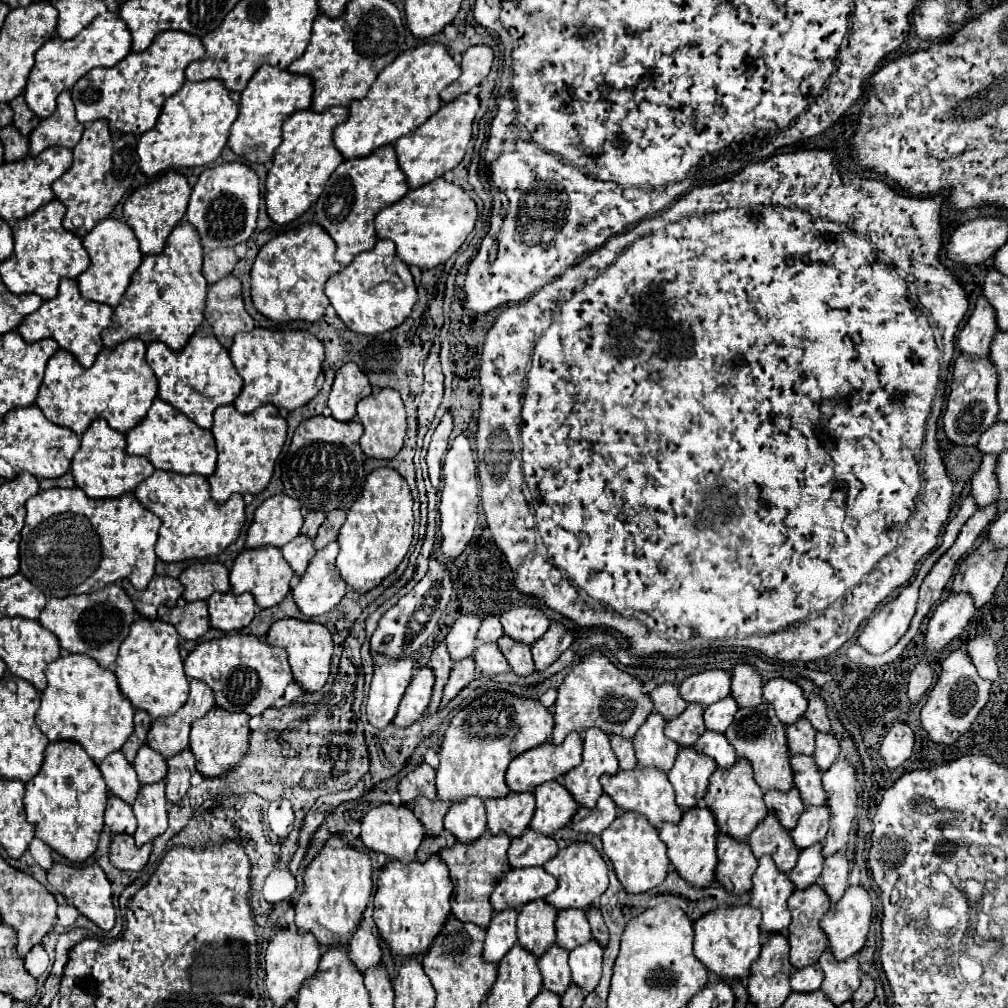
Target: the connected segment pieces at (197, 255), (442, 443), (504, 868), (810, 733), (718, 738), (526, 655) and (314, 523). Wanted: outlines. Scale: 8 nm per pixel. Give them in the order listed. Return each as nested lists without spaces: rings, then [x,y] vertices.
[[[180,222],[168,236],[164,250],[160,254],[144,256],[140,268],[134,272],[126,294],[114,308],[112,326],[102,334],[104,344],[112,348],[118,342],[140,338],[146,344],[160,340],[172,350],[184,348],[204,320],[208,282],[202,274],[202,262],[204,252],[198,230],[194,230],[190,222]]]
[[[450,410],[442,416],[440,424],[436,426],[434,434],[432,434],[432,442],[428,446],[428,454],[426,454],[426,462],[428,462],[428,474],[430,474],[430,482],[434,488],[440,486],[440,474],[442,474],[442,456],[448,450],[448,442],[450,442],[450,434],[452,434],[452,426],[454,426],[454,418],[450,414]]]
[[[486,828],[486,832],[474,842],[456,842],[452,848],[440,850],[440,856],[446,860],[450,878],[454,884],[454,894],[452,894],[450,904],[452,904],[452,912],[456,914],[456,918],[464,922],[474,922],[482,928],[488,926],[492,912],[494,912],[490,904],[490,894],[496,888],[496,882],[502,878],[502,874],[510,870],[510,862],[506,856],[508,846],[510,846],[508,834],[504,832],[492,834]]]
[[[802,716],[800,722],[786,726],[786,736],[788,736],[790,754],[812,754],[814,752],[816,728],[812,728],[806,716]]]
[[[706,730],[698,742],[694,744],[694,748],[710,758],[716,760],[718,766],[722,768],[730,768],[736,762],[736,752],[732,750],[732,744],[726,740],[724,734],[714,732],[714,730]]]
[[[500,636],[498,640],[500,650],[504,652],[510,668],[520,674],[520,676],[528,676],[534,672],[534,660],[532,660],[532,644],[524,646],[524,642],[516,642],[510,636]]]
[[[316,510],[316,512],[310,512],[306,518],[304,518],[304,526],[302,526],[302,532],[310,538],[316,536],[316,530],[320,528],[320,524],[324,522],[326,514],[322,510]]]

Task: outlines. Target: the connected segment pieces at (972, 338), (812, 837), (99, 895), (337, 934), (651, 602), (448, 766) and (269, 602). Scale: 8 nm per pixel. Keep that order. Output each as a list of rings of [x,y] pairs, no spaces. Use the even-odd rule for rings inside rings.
[[[984,294],[978,296],[974,312],[970,314],[968,322],[964,324],[958,336],[958,348],[968,356],[980,356],[990,352],[990,342],[998,332],[996,314]]]
[[[826,804],[822,806],[806,806],[796,828],[792,830],[792,838],[798,848],[808,848],[816,842],[822,842],[828,832],[830,810]]]
[[[56,862],[48,870],[48,882],[66,898],[74,902],[80,914],[90,918],[94,924],[98,924],[102,930],[110,930],[114,926],[114,904],[112,904],[112,890],[110,890],[110,880],[106,878],[104,870],[98,864],[92,866],[68,866]]]
[[[332,834],[304,870],[304,892],[294,902],[296,926],[300,932],[312,932],[322,946],[330,946],[334,942],[348,944],[348,934],[352,934],[360,924],[370,894],[372,860],[368,852],[352,848],[344,836]]]
[[[828,148],[828,150],[798,150],[798,152],[790,152],[790,154],[778,154],[778,156],[772,156],[772,158],[766,158],[766,160],[760,160],[760,162],[752,162],[752,164],[748,164],[748,166],[746,166],[746,168],[744,168],[744,170],[742,170],[742,172],[738,172],[738,174],[736,174],[736,176],[735,176],[735,177],[734,177],[734,178],[730,178],[730,180],[724,180],[724,181],[723,181],[723,182],[721,182],[721,183],[714,183],[714,184],[709,184],[709,185],[707,185],[707,184],[702,184],[702,185],[699,185],[699,186],[696,186],[696,187],[694,187],[694,188],[693,188],[693,190],[691,190],[691,191],[690,191],[690,192],[688,192],[688,193],[686,193],[686,194],[684,194],[684,196],[682,196],[682,197],[681,197],[681,198],[680,198],[680,199],[679,199],[679,200],[677,200],[677,201],[676,201],[676,202],[675,202],[675,203],[673,203],[673,204],[672,204],[672,205],[671,205],[671,207],[670,207],[670,208],[669,208],[669,209],[668,209],[668,210],[667,210],[667,211],[666,211],[666,212],[665,212],[665,214],[666,214],[666,218],[667,218],[667,221],[669,221],[669,222],[664,222],[664,218],[662,218],[662,216],[656,216],[656,218],[646,218],[646,220],[644,220],[644,222],[640,222],[640,224],[638,224],[638,226],[634,226],[634,228],[632,228],[632,230],[628,230],[628,232],[622,232],[622,234],[618,234],[618,236],[616,236],[616,238],[610,238],[610,240],[608,240],[608,242],[606,242],[606,244],[604,244],[604,246],[602,246],[602,248],[600,248],[600,250],[596,250],[596,252],[592,252],[592,254],[590,254],[590,256],[588,256],[588,258],[584,258],[584,260],[582,260],[582,262],[580,262],[580,264],[576,264],[576,268],[574,268],[574,272],[578,272],[578,276],[582,276],[582,278],[584,278],[584,290],[574,290],[574,296],[572,296],[572,298],[570,298],[570,300],[568,300],[568,302],[564,302],[564,310],[560,310],[560,314],[558,314],[558,316],[556,316],[556,318],[554,318],[554,322],[552,322],[552,318],[553,318],[553,314],[554,314],[554,313],[553,313],[553,312],[554,312],[554,311],[555,311],[555,310],[556,310],[556,309],[557,309],[557,307],[558,307],[558,305],[559,305],[559,304],[560,304],[560,303],[561,303],[561,302],[560,302],[560,300],[556,300],[556,296],[552,296],[552,298],[551,298],[551,290],[546,290],[546,286],[545,286],[545,287],[543,287],[543,288],[542,288],[542,289],[541,289],[541,290],[539,290],[539,291],[538,291],[538,292],[537,292],[537,293],[536,293],[536,294],[534,294],[534,296],[532,296],[532,298],[528,298],[528,300],[524,300],[524,302],[518,302],[518,304],[512,304],[512,306],[508,306],[508,308],[506,308],[506,310],[502,310],[502,314],[500,314],[500,316],[498,316],[498,320],[496,320],[496,322],[494,322],[494,326],[492,326],[492,328],[490,328],[490,330],[488,330],[488,334],[486,334],[486,342],[484,342],[484,350],[482,350],[482,364],[480,364],[480,386],[482,386],[482,402],[480,402],[480,418],[478,418],[478,430],[476,430],[476,456],[478,456],[478,478],[480,478],[480,482],[482,482],[482,506],[484,506],[484,512],[486,512],[486,522],[488,522],[488,528],[490,528],[490,530],[492,530],[492,536],[494,536],[494,542],[496,542],[496,544],[498,544],[498,548],[500,548],[500,550],[502,550],[502,552],[504,552],[504,556],[506,556],[506,560],[508,560],[508,564],[510,564],[510,568],[516,568],[516,574],[514,574],[514,584],[516,584],[516,588],[518,588],[518,590],[522,590],[522,592],[526,592],[526,594],[532,594],[532,596],[536,596],[536,598],[542,598],[542,600],[544,600],[544,602],[546,602],[546,604],[548,604],[548,606],[550,606],[550,608],[552,608],[552,610],[556,610],[556,612],[560,612],[560,614],[564,614],[564,616],[566,616],[566,618],[570,618],[570,620],[572,620],[572,622],[576,622],[576,624],[578,624],[578,626],[582,626],[582,628],[584,628],[584,626],[606,626],[606,628],[614,628],[614,630],[618,630],[618,632],[622,632],[622,634],[624,634],[624,636],[628,636],[628,638],[630,638],[630,644],[632,644],[632,648],[630,648],[630,654],[632,654],[632,656],[648,656],[648,654],[652,654],[652,652],[666,652],[666,650],[668,650],[668,652],[678,652],[678,650],[688,650],[688,648],[690,648],[690,646],[688,646],[688,644],[684,644],[684,642],[682,642],[682,640],[688,640],[688,638],[691,638],[691,641],[692,641],[692,644],[693,644],[693,645],[695,645],[695,646],[694,646],[694,649],[696,649],[696,650],[699,650],[699,651],[703,651],[703,650],[712,650],[712,649],[713,649],[713,650],[717,650],[717,649],[719,649],[719,648],[727,648],[727,647],[740,647],[740,646],[741,646],[741,647],[743,647],[743,648],[752,648],[752,650],[758,650],[758,652],[762,652],[762,654],[766,654],[766,656],[770,656],[770,658],[774,658],[774,660],[784,660],[784,662],[794,662],[794,660],[802,660],[802,662],[810,662],[810,660],[818,660],[818,658],[824,658],[824,656],[828,656],[828,654],[832,654],[832,652],[836,652],[836,650],[838,650],[838,648],[840,648],[840,646],[842,646],[842,644],[846,644],[846,642],[848,642],[848,640],[852,640],[852,638],[854,638],[854,634],[856,634],[856,630],[858,630],[858,626],[860,626],[860,624],[862,624],[862,622],[864,622],[864,620],[868,620],[868,618],[870,618],[870,616],[872,616],[872,614],[874,614],[874,610],[876,610],[876,608],[878,608],[878,604],[880,604],[880,602],[882,602],[882,600],[886,600],[886,598],[888,598],[888,596],[890,596],[890,594],[892,594],[892,592],[894,592],[894,590],[896,590],[896,588],[898,588],[898,586],[902,586],[902,584],[906,584],[906,582],[908,582],[908,580],[910,580],[910,578],[912,578],[912,574],[914,574],[914,570],[916,570],[916,564],[918,564],[918,560],[920,560],[920,558],[924,558],[924,556],[926,556],[926,554],[928,554],[928,552],[930,552],[930,550],[932,550],[932,548],[934,548],[934,546],[936,546],[936,544],[938,544],[938,534],[940,534],[940,530],[942,530],[942,526],[944,526],[944,522],[946,522],[946,520],[948,520],[948,514],[950,514],[950,508],[952,508],[952,496],[954,496],[954,484],[952,484],[952,480],[950,480],[950,476],[948,476],[948,472],[946,472],[946,466],[944,466],[944,460],[942,460],[942,452],[940,452],[940,446],[938,446],[938,438],[936,438],[936,434],[938,434],[938,421],[939,421],[939,419],[940,419],[940,417],[941,417],[941,415],[942,415],[942,413],[943,413],[943,403],[944,403],[944,402],[945,402],[945,399],[946,399],[946,393],[945,393],[945,387],[946,387],[946,386],[942,386],[942,384],[940,384],[940,386],[938,386],[938,382],[940,382],[940,362],[938,362],[938,360],[940,360],[940,356],[942,356],[942,350],[940,350],[940,348],[938,348],[938,344],[936,344],[936,340],[934,340],[934,330],[932,330],[932,326],[930,326],[930,322],[928,322],[928,318],[926,318],[926,314],[924,314],[924,312],[922,312],[922,310],[920,310],[920,308],[918,308],[918,314],[916,314],[916,310],[914,310],[914,306],[912,306],[912,304],[910,304],[910,298],[908,298],[908,286],[906,286],[906,282],[904,282],[904,278],[900,278],[900,274],[896,274],[896,270],[892,270],[892,266],[894,266],[894,268],[898,268],[898,270],[900,270],[900,272],[902,272],[902,274],[908,274],[908,282],[910,282],[910,284],[914,284],[914,288],[916,288],[916,292],[918,292],[918,300],[920,300],[920,302],[922,302],[922,306],[924,306],[924,308],[926,308],[926,310],[928,310],[928,312],[930,312],[930,316],[932,316],[932,322],[934,322],[934,324],[936,324],[936,326],[938,326],[938,328],[940,328],[940,330],[942,330],[942,338],[940,338],[940,344],[942,344],[942,348],[944,348],[944,356],[942,356],[942,366],[946,366],[946,364],[948,364],[948,362],[950,362],[950,360],[952,360],[952,354],[954,354],[954,338],[956,338],[956,332],[958,332],[958,326],[960,326],[960,322],[962,322],[962,318],[964,318],[964,314],[966,314],[966,310],[968,310],[968,300],[966,300],[966,292],[964,292],[964,288],[962,288],[962,284],[960,284],[960,282],[958,282],[958,280],[956,280],[956,274],[954,274],[954,272],[952,272],[952,270],[950,270],[950,268],[946,268],[946,266],[944,266],[944,264],[942,264],[942,262],[940,262],[940,256],[938,256],[938,254],[940,254],[940,248],[942,248],[942,222],[940,222],[940,208],[942,208],[942,202],[944,202],[944,198],[946,198],[946,192],[944,192],[944,194],[938,194],[938,196],[932,196],[932,198],[918,198],[918,196],[906,196],[906,194],[900,194],[900,192],[896,192],[896,190],[894,190],[894,188],[890,188],[890,186],[888,186],[888,184],[886,184],[886,182],[884,182],[884,180],[876,180],[876,178],[860,178],[860,182],[848,182],[848,180],[846,180],[846,178],[844,178],[844,176],[842,176],[842,172],[840,172],[840,160],[842,160],[842,158],[838,158],[838,156],[836,156],[836,150],[830,150],[830,148]],[[876,252],[880,252],[880,254],[884,254],[884,256],[886,256],[886,258],[890,258],[890,260],[892,260],[892,266],[888,266],[888,264],[886,264],[886,262],[880,262],[880,258],[878,258],[878,254],[876,254]],[[922,458],[924,458],[924,462],[925,462],[925,464],[924,464],[924,471],[923,471],[923,472],[921,472],[921,476],[922,476],[922,478],[924,478],[924,480],[925,480],[925,481],[926,481],[926,482],[924,482],[924,488],[922,488],[922,490],[920,490],[920,466],[922,466]],[[654,630],[658,630],[658,632],[664,632],[664,634],[666,634],[666,636],[670,636],[670,638],[676,638],[676,640],[680,640],[680,642],[682,642],[682,644],[678,644],[678,642],[668,642],[668,640],[666,640],[666,644],[664,644],[664,638],[660,638],[660,634],[656,634],[656,632],[654,632]]]
[[[506,690],[484,692],[460,708],[450,720],[440,744],[436,790],[440,800],[458,802],[466,796],[496,798],[510,792],[504,774],[512,758],[540,746],[552,734],[554,712],[538,698],[522,698]]]
[[[262,546],[262,548],[254,548],[254,550],[244,550],[242,554],[238,554],[238,558],[234,560],[234,566],[230,570],[230,586],[232,586],[234,594],[252,592],[254,600],[260,608],[270,608],[284,600],[284,596],[290,590],[292,576],[294,576],[292,568],[284,560],[280,548]]]

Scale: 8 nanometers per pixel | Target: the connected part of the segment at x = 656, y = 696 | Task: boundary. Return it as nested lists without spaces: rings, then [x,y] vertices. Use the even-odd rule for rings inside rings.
[[[664,682],[656,690],[652,690],[650,698],[654,702],[654,712],[662,714],[666,720],[676,718],[688,706],[688,702],[684,702],[684,698],[680,696],[678,686],[670,682]]]

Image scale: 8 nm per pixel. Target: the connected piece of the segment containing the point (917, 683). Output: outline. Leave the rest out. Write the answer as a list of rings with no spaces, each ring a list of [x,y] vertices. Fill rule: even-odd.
[[[918,662],[916,668],[910,674],[910,682],[908,682],[908,696],[910,700],[916,704],[918,700],[922,700],[922,696],[928,692],[930,684],[934,680],[934,670],[932,664],[928,662]]]

